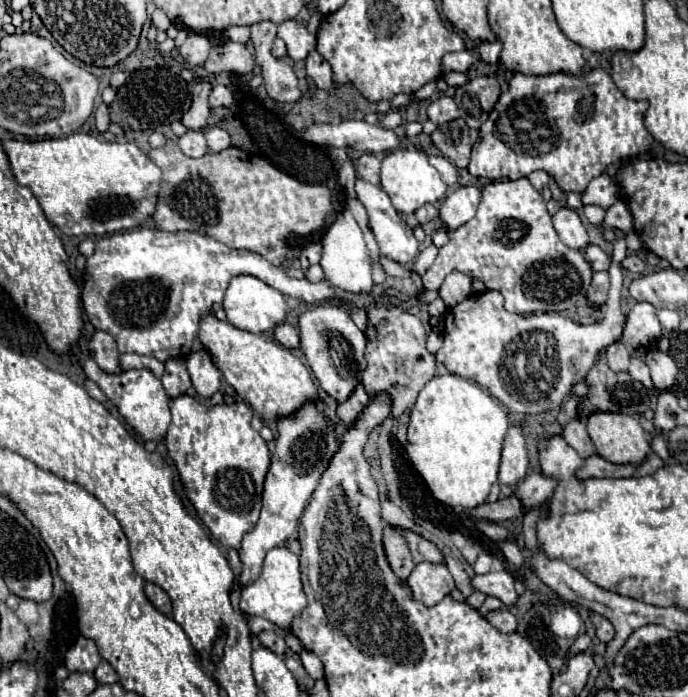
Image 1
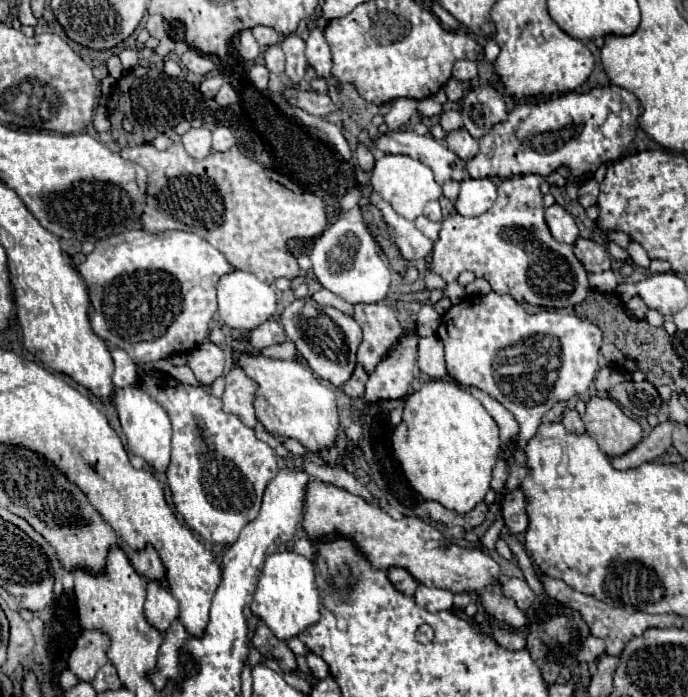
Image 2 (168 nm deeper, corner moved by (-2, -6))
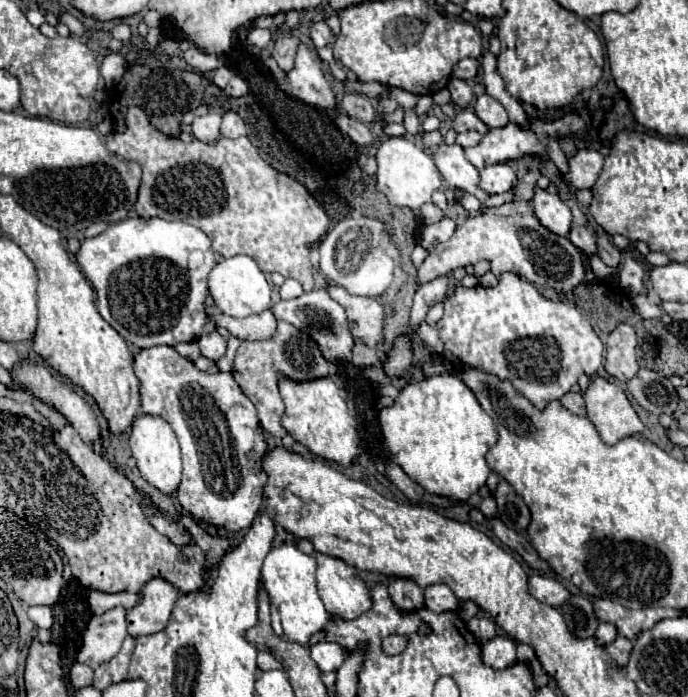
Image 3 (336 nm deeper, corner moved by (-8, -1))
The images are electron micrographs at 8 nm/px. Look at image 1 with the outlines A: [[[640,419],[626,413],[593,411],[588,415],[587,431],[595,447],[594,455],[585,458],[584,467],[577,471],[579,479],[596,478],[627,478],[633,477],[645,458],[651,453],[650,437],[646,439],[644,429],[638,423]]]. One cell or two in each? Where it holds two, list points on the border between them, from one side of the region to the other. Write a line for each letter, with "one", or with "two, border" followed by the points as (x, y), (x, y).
A: two, border (595, 452), (612, 462), (630, 462), (637, 466)

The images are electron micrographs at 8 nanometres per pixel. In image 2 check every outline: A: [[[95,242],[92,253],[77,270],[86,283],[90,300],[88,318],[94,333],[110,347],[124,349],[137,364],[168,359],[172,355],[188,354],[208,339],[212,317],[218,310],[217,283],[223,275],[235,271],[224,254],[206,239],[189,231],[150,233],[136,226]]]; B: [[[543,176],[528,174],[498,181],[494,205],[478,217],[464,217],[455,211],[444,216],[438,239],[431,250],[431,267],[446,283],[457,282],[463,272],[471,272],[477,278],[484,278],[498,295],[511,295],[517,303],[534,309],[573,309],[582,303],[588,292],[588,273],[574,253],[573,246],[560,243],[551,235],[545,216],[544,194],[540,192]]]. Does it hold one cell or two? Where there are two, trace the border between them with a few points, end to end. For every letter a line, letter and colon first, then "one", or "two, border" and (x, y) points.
A: one
B: one

